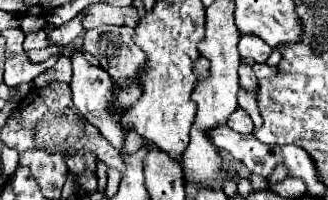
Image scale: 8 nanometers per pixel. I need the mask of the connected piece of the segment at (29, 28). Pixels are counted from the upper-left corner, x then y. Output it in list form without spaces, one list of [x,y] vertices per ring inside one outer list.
[[[25,16],[23,24],[21,24],[21,30],[23,32],[35,32],[35,30],[45,28],[45,24],[47,24],[47,20],[43,16]]]

